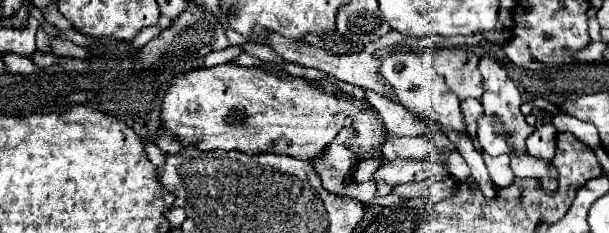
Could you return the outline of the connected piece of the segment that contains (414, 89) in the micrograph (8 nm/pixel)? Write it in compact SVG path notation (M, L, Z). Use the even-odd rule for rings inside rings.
M393 53L385 59L381 59L381 75L391 83L395 95L407 107L409 111L417 111L427 115L433 123L441 123L447 129L463 131L465 121L459 111L459 99L457 95L445 85L443 77L435 73L435 69L421 59L421 55L415 53Z

